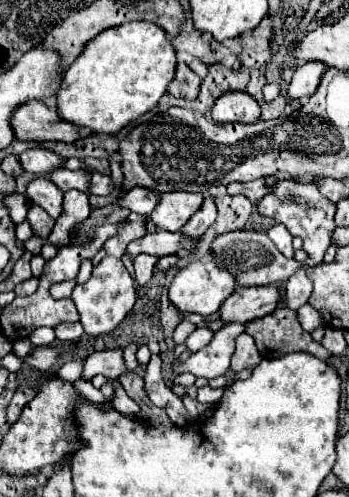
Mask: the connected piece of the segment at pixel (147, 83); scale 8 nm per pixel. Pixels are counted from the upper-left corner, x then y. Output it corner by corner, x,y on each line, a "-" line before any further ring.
128,22
92,38
76,62
64,72
56,92
58,116
94,134
118,134
124,126
152,110
174,78
176,54
166,32
150,22

